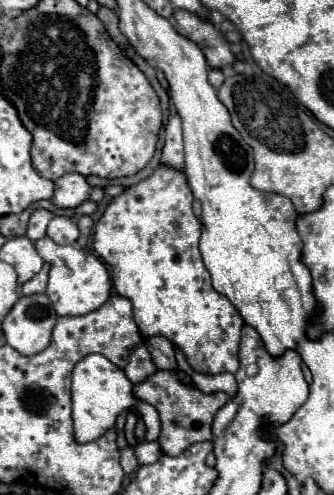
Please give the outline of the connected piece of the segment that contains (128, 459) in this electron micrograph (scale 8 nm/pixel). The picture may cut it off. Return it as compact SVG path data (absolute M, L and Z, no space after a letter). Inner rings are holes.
M126 446L124 450L122 450L122 460L120 460L120 464L122 464L122 470L126 472L126 474L132 474L132 472L136 472L138 470L138 458L134 456L134 450L130 448L130 446Z

